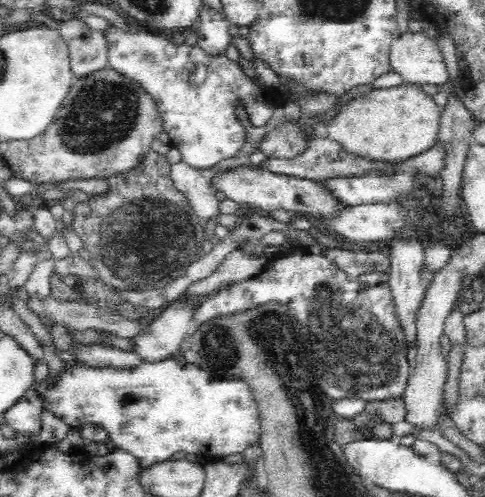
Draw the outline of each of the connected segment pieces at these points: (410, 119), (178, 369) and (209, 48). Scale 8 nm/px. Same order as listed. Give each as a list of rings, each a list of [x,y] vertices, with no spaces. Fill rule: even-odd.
[[[416,85],[373,89],[342,104],[322,129],[331,142],[370,163],[394,164],[434,146],[441,107]]]
[[[176,356],[170,359],[162,360],[160,362],[144,362],[144,366],[140,366],[138,370],[112,370],[111,368],[92,368],[92,367],[72,367],[66,366],[66,372],[62,374],[60,382],[52,388],[52,390],[45,390],[45,382],[36,384],[39,394],[46,395],[46,400],[40,400],[43,405],[46,405],[48,409],[52,409],[56,416],[64,419],[68,426],[79,426],[82,427],[85,424],[100,425],[109,433],[109,438],[114,443],[115,448],[124,449],[128,454],[131,454],[136,460],[139,468],[139,472],[148,470],[150,466],[154,466],[156,463],[165,461],[174,455],[178,451],[183,451],[184,454],[196,454],[200,452],[204,456],[208,456],[213,460],[222,460],[225,456],[232,453],[243,453],[245,448],[252,444],[254,441],[258,441],[261,433],[261,420],[259,417],[259,410],[257,402],[252,396],[249,386],[241,380],[228,380],[215,378],[208,371],[200,367],[195,358],[185,357],[183,362],[183,356]]]
[[[206,8],[202,9],[197,34],[197,45],[208,58],[220,58],[228,52],[231,36],[228,34],[228,21],[212,14]]]

